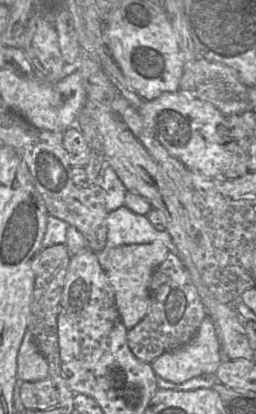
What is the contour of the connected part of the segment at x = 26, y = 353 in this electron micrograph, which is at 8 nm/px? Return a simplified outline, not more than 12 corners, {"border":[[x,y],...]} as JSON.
{"border":[[26,331],[17,356],[17,379],[49,377],[48,364]]}

